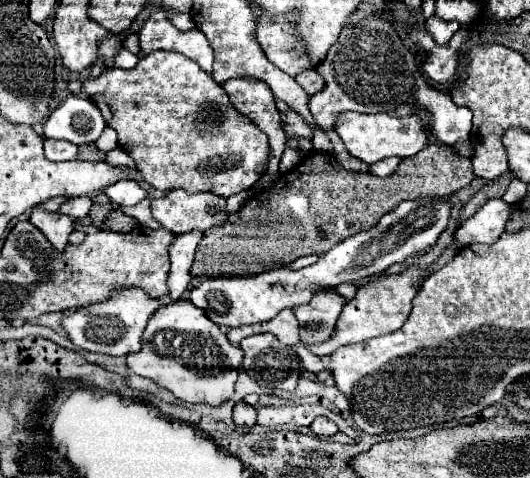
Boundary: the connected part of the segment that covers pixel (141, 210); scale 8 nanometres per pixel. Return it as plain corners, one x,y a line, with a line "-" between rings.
144,199
144,201
140,201
138,205
134,205
134,207
120,207
126,215
130,215
130,217
134,217
134,219
138,219
144,227
152,227
152,229
158,229
160,227
160,223
152,217
152,213
150,213
150,199

